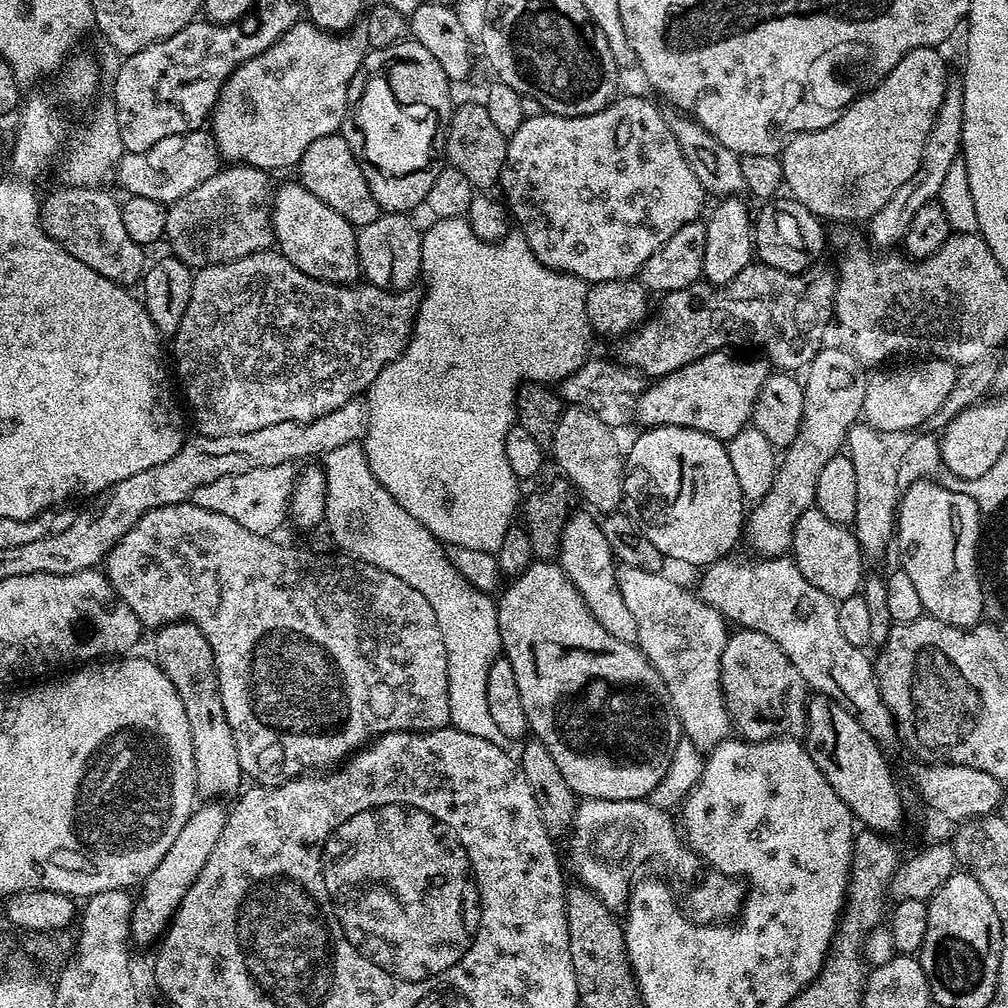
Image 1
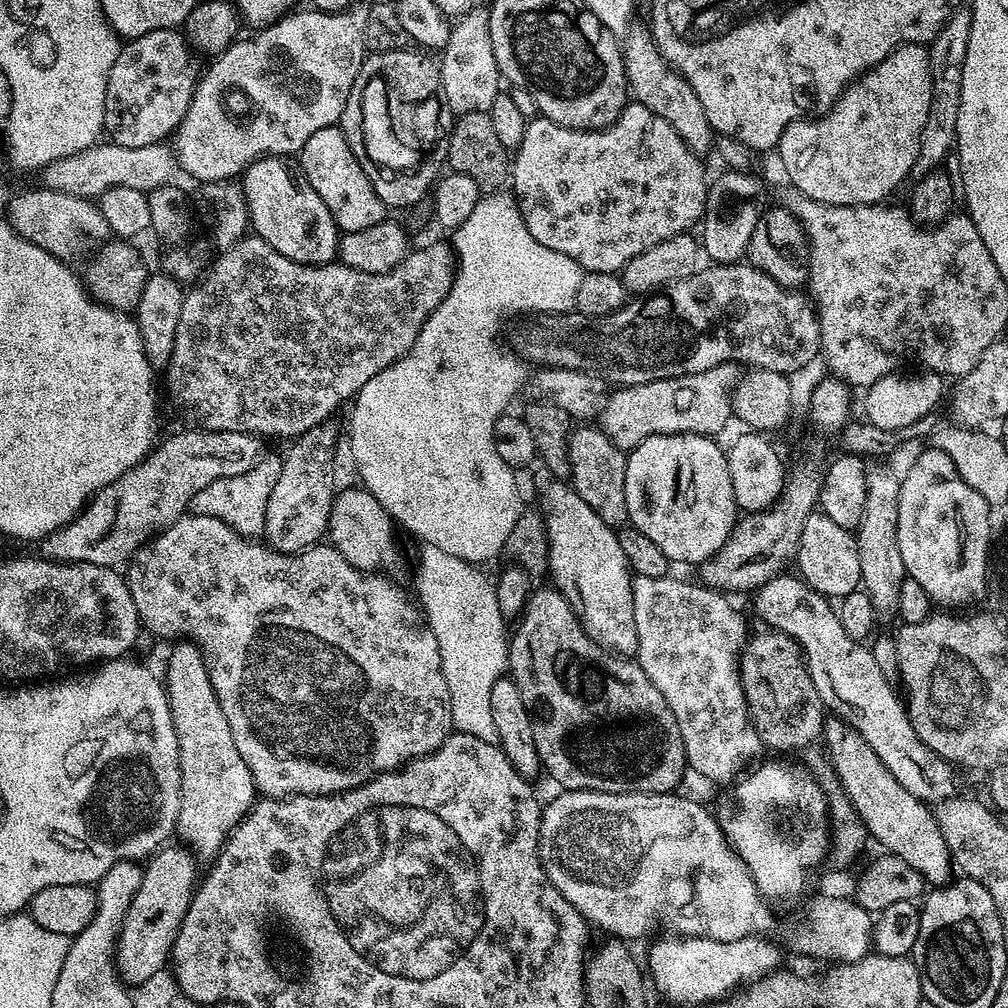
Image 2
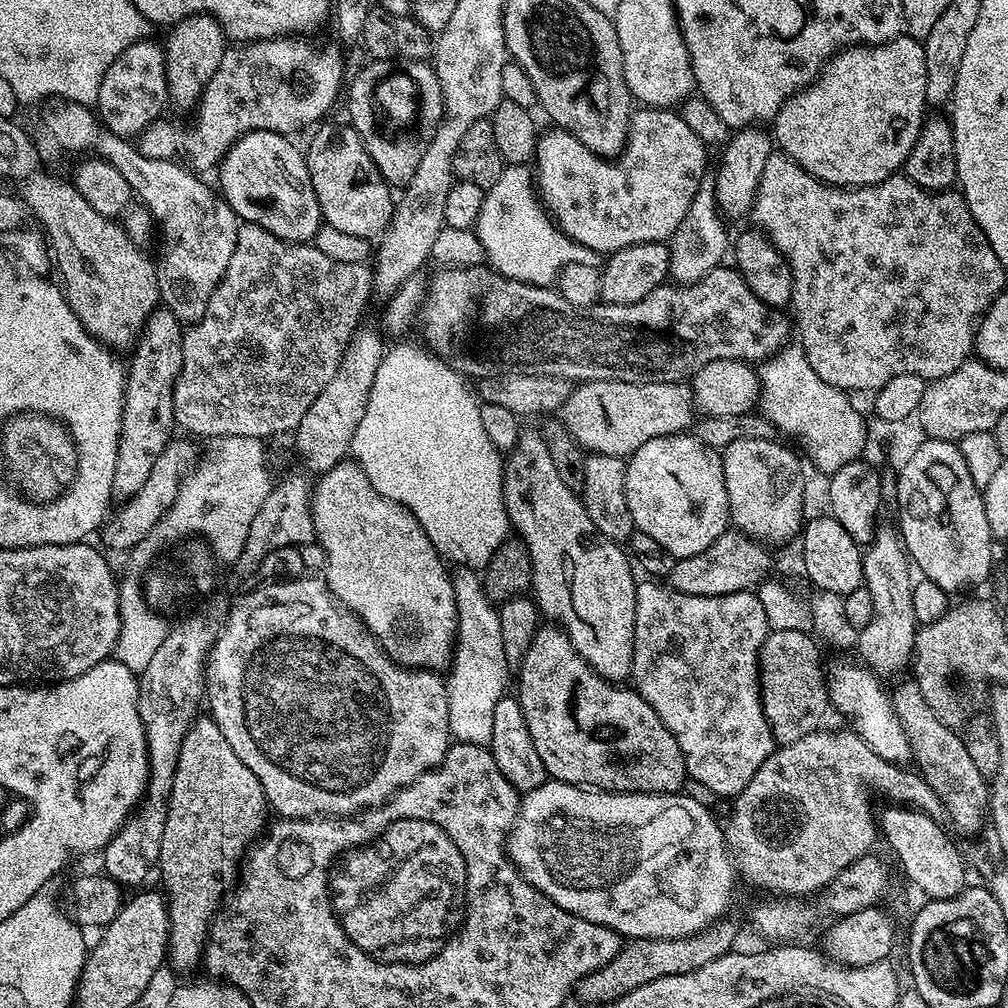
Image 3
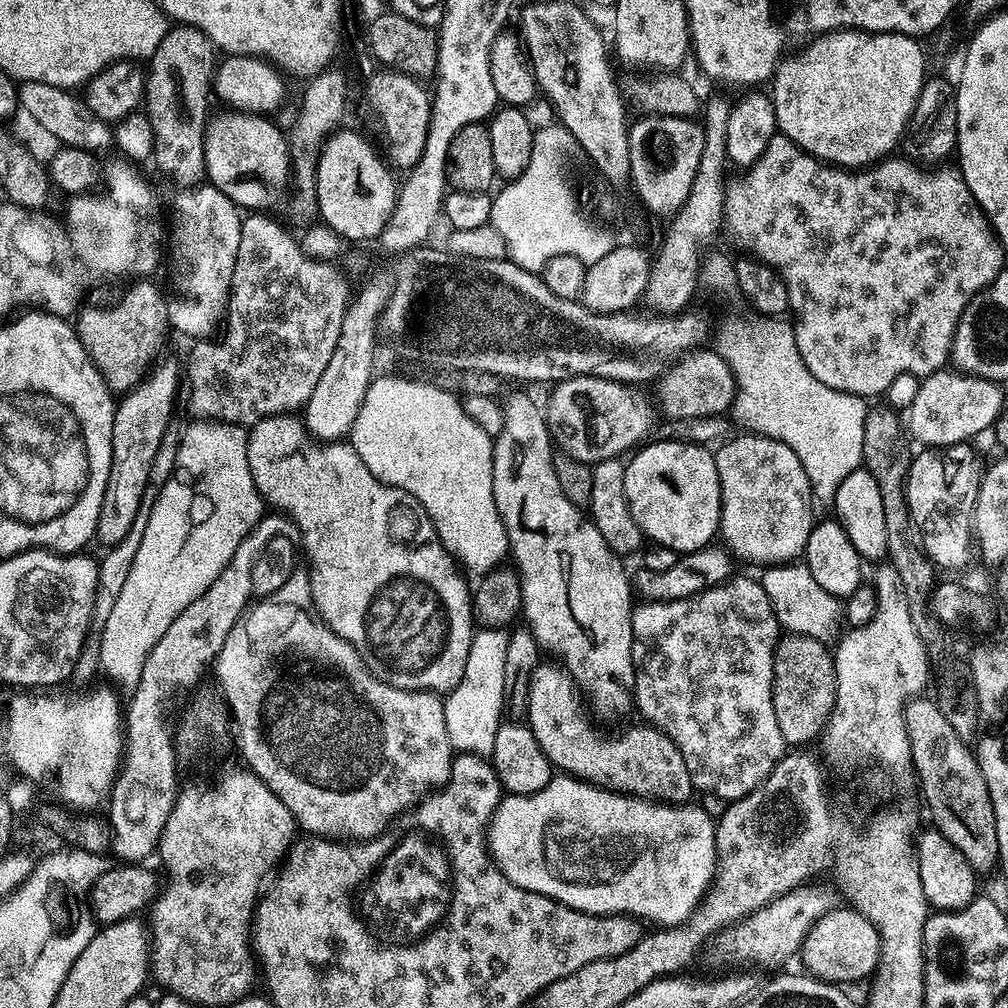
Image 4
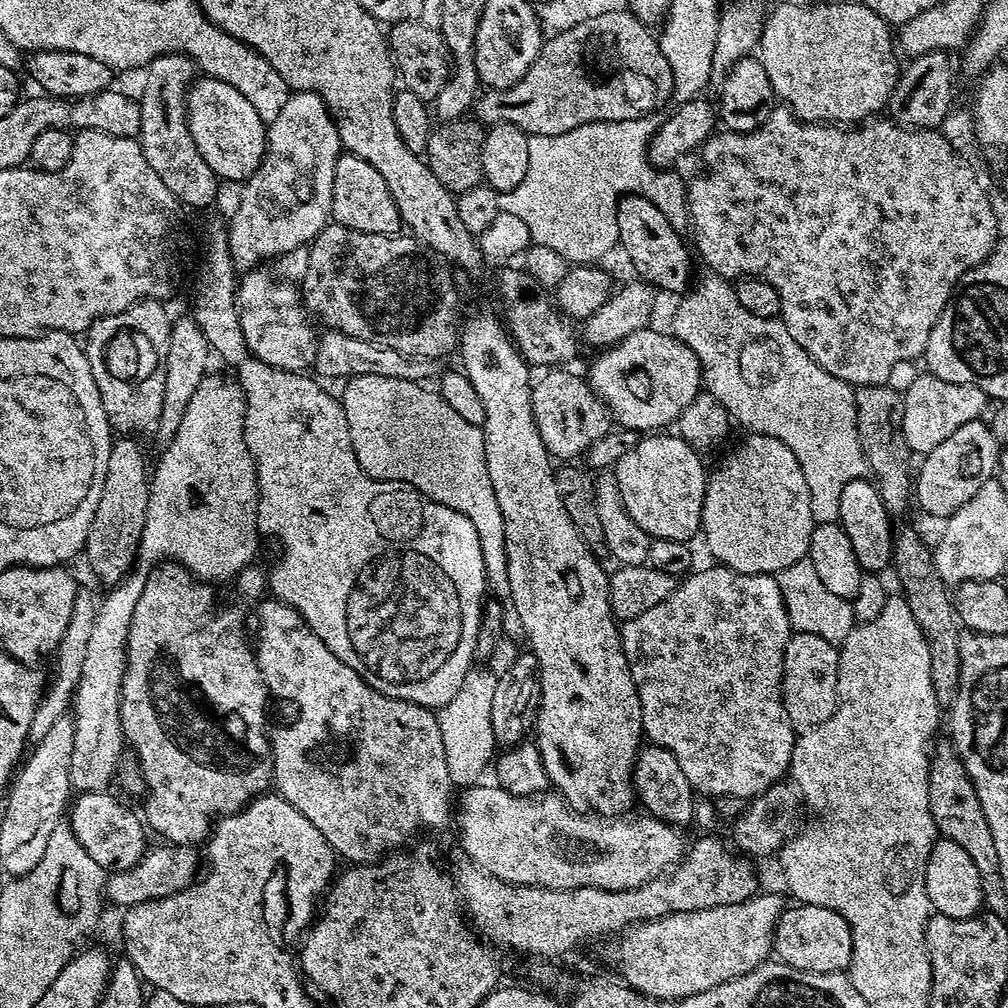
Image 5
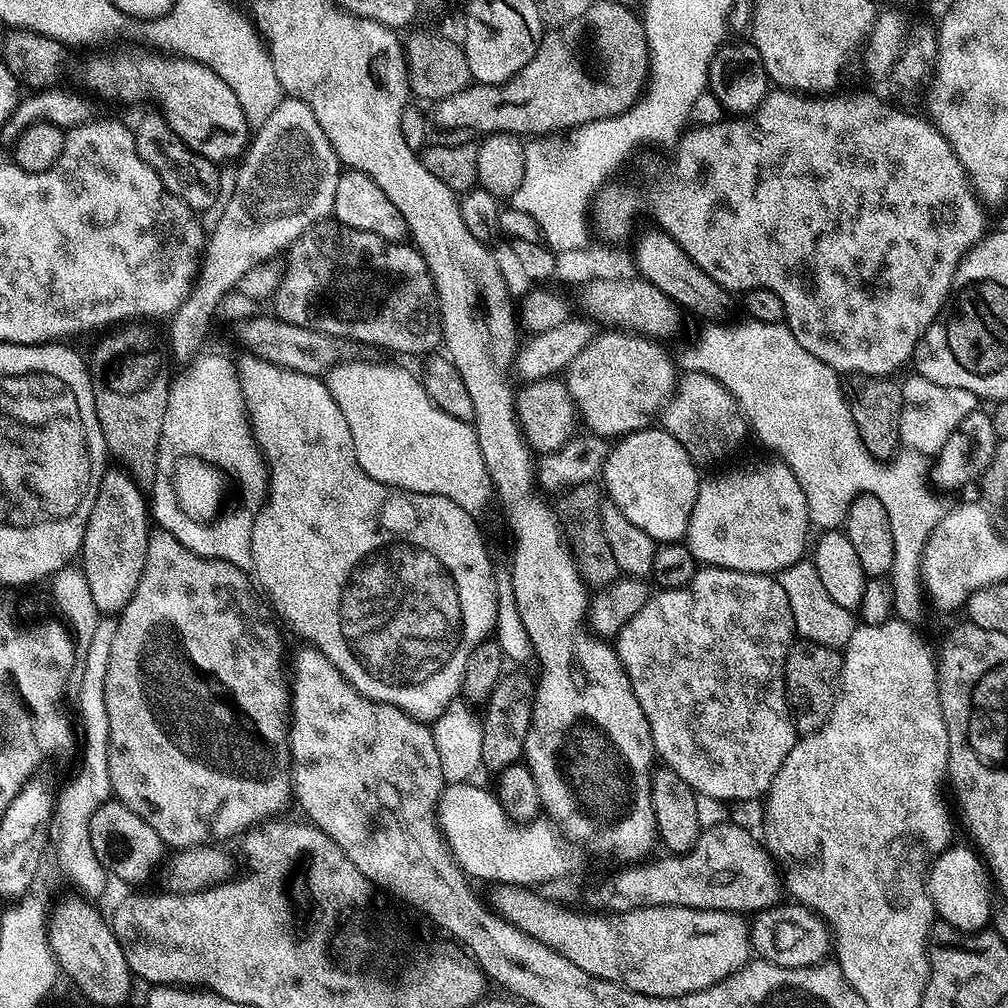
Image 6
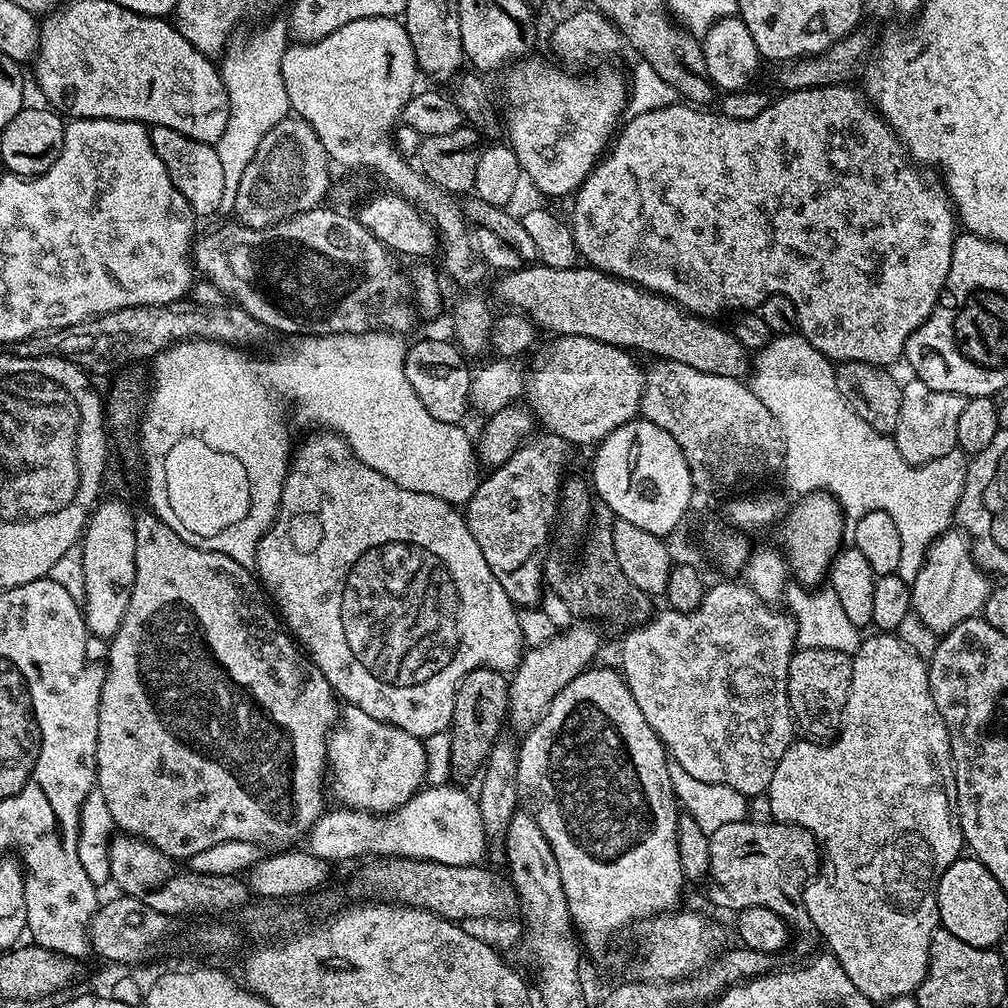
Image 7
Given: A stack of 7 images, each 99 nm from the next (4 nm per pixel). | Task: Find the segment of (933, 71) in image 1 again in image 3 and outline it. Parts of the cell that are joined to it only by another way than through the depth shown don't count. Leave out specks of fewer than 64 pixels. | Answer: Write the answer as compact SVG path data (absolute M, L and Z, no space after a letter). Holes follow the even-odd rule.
M899 36L896 40L887 40L884 44L865 44L863 46L853 46L845 48L836 53L827 64L824 65L819 76L808 85L795 92L784 105L776 112L774 127L775 143L779 151L789 156L802 170L806 170L811 176L822 181L824 184L833 184L835 188L866 188L882 182L886 178L897 175L903 169L906 158L914 146L914 142L920 133L920 127L926 119L926 54L923 43L919 39L911 36Z

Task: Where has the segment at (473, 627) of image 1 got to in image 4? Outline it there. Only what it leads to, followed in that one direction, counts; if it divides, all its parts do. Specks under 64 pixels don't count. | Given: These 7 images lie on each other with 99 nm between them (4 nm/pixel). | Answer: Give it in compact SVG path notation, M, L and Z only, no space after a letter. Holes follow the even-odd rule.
M480 628L473 635L470 654L466 654L466 670L458 686L443 697L446 734L457 753L485 758L492 755L494 738L506 712L504 683L508 637L509 633L502 628Z

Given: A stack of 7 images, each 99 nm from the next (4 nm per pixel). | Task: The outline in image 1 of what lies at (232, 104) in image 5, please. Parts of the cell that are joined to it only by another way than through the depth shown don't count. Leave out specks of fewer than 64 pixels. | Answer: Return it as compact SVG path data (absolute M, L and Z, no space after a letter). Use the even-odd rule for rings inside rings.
M299 182L275 189L272 198L272 231L280 255L307 276L334 284L348 284L357 279L356 232L353 225L330 210L330 206L314 198L314 194L310 194L310 190L303 188Z

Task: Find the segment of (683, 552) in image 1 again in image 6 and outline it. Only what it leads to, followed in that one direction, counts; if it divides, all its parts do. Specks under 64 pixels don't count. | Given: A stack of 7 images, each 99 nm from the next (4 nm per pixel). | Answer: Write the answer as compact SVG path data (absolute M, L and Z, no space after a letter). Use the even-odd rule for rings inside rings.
M649 426L621 436L609 447L602 471L607 499L657 542L680 542L687 537L690 510L700 489L697 465L663 427Z

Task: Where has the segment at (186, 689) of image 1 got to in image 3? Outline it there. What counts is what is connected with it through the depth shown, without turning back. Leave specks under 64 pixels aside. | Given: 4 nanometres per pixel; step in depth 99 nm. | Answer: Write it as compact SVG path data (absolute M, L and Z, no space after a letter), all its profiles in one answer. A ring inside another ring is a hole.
M204 714L192 721L188 733L184 736L182 750L178 754L176 773L172 783L172 792L168 796L166 826L162 830L162 850L158 865L158 876L164 879L162 885L168 901L168 954L167 963L172 964L176 972L188 972L191 968L199 969L202 964L206 937L214 917L221 911L220 899L233 891L238 880L238 869L242 857L256 843L265 831L264 819L270 816L270 805L258 778L230 750L226 734L218 730L211 715Z

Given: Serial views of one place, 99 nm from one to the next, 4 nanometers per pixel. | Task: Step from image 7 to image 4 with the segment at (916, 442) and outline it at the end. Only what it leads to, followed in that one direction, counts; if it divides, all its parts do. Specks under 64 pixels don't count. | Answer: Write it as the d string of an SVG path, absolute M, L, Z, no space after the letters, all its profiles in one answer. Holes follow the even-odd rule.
M941 370L923 377L914 402L910 402L906 409L907 431L920 446L945 448L971 441L980 431L991 429L1006 407L1006 392L1000 385L959 370L948 371Z

